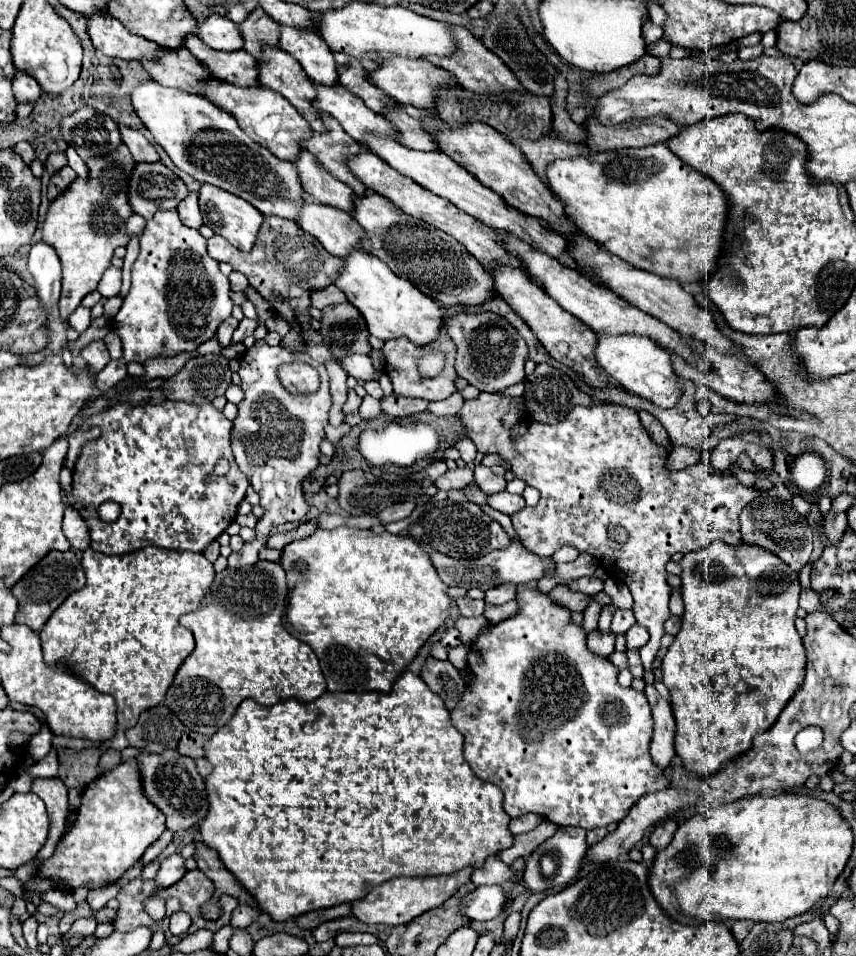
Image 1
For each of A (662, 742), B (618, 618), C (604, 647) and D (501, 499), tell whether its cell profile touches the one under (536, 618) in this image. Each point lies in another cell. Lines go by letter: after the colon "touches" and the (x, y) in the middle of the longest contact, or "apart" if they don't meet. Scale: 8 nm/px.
A: touches (651, 735)
B: apart
C: touches (591, 651)
D: apart

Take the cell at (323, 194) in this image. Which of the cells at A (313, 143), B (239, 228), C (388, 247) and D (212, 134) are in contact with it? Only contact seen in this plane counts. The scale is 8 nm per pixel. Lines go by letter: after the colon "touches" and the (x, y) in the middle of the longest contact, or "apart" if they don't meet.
A: touches (328, 170)
B: apart
C: touches (352, 203)
D: touches (298, 178)

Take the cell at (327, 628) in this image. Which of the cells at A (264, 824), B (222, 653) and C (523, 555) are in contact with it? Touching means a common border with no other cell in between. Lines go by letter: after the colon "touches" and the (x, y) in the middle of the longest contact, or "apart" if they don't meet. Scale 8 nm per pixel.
A: touches (368, 691)
B: touches (295, 636)
C: touches (435, 566)

